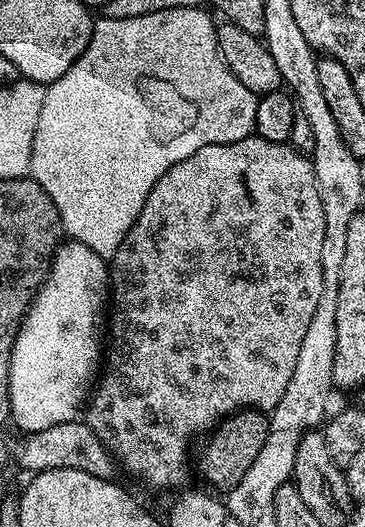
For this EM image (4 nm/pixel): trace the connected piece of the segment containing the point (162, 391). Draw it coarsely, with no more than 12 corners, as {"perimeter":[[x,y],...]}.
{"perimeter":[[311,158],[158,177],[88,426],[152,487],[268,413],[322,297]]}

